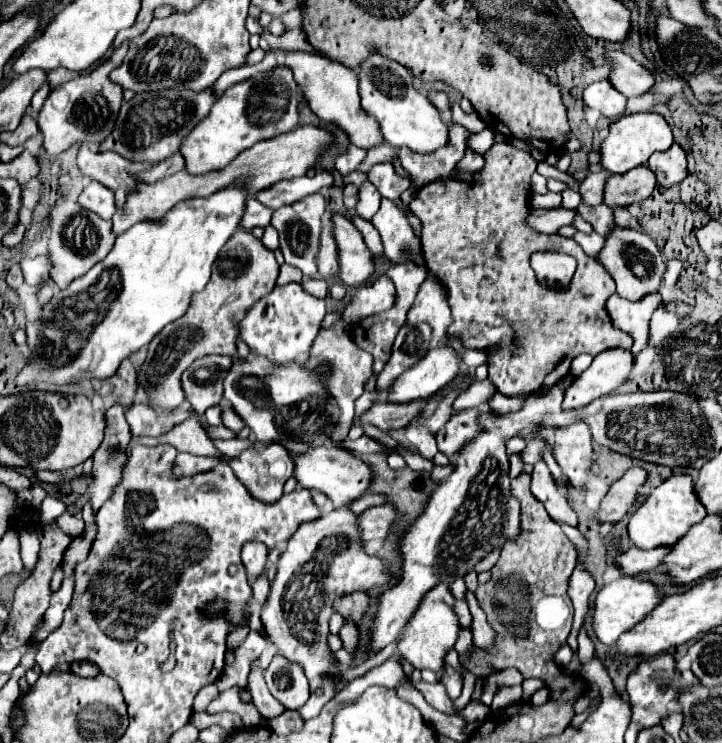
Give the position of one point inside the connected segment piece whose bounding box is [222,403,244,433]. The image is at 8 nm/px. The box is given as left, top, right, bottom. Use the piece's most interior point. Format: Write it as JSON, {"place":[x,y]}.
{"place":[229,418]}

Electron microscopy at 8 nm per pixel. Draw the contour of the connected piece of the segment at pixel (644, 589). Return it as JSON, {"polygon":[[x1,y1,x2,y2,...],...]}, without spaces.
{"polygon":[[620,577,604,585,592,603,592,631,596,639,604,645,614,645,616,637,620,637,624,629,632,629,632,625,636,625,636,621,640,621,640,617,644,617,644,613,648,613,648,609,654,609,660,601,660,591,652,583,640,581,636,577]]}

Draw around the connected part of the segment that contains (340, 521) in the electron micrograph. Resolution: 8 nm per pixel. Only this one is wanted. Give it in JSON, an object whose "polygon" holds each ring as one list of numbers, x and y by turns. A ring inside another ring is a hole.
{"polygon":[[334,509,310,523,300,525,278,559,276,577,260,613,266,639,280,651,280,655,300,663,308,677,310,699,300,709,296,709,302,719,316,717,316,713,320,713,328,699,332,699,338,691,336,663,330,657,326,641,328,619,334,613,334,599,352,591,384,587,392,581,384,561,368,555,362,549,356,521,358,515,354,515,350,509],[316,595,324,597,322,605,316,605]]}

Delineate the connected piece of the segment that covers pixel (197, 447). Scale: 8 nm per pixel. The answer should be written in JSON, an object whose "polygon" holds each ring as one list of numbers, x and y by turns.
{"polygon":[[192,413,192,417,184,423,174,425,168,433,158,437,137,437,133,438,126,451,128,459,130,458,130,450,134,445,141,444,153,447,158,444,170,444,176,447,178,451,186,451,192,455,204,455,204,457,220,457,222,453,216,451,216,447,212,445,210,437,206,435,206,431,200,427,198,423,198,413]]}

